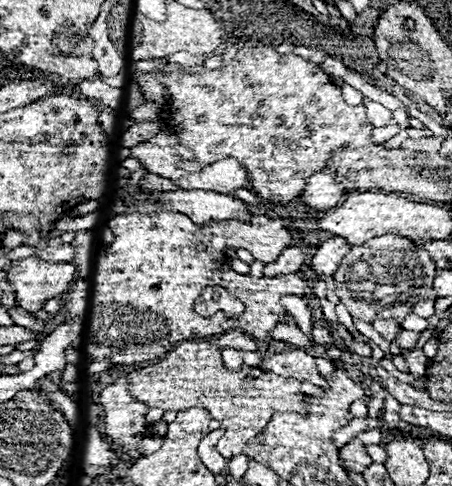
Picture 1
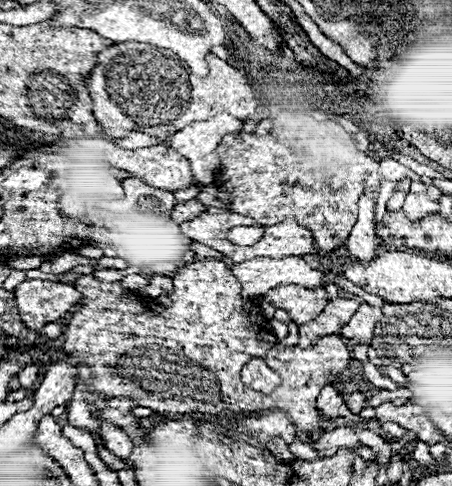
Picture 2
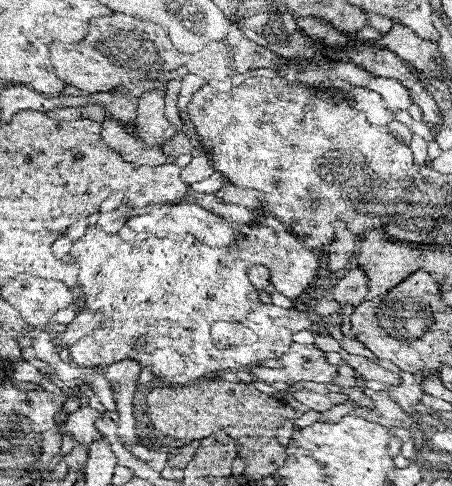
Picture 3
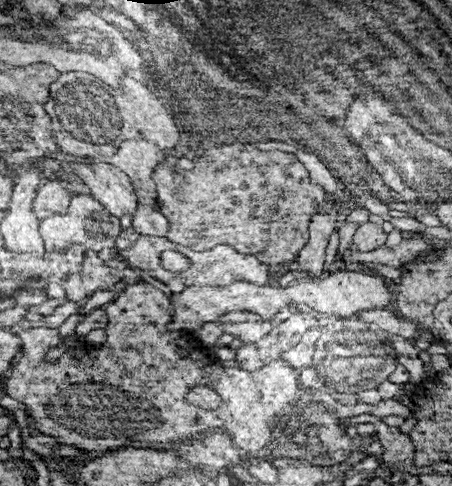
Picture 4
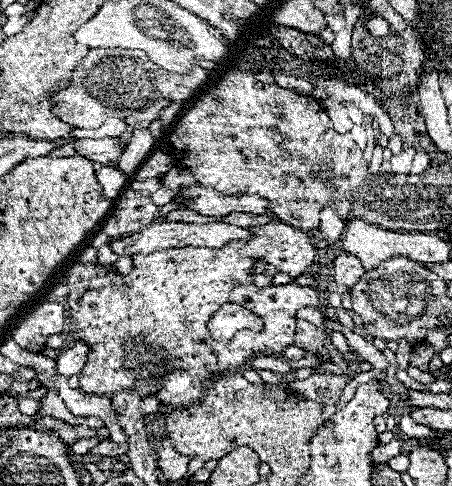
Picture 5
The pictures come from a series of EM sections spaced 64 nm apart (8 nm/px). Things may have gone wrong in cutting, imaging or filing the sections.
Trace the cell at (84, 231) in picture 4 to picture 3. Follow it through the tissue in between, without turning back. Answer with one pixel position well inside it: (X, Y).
(154, 128)

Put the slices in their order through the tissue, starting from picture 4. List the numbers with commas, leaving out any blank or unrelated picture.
4, 2, 1, 5, 3

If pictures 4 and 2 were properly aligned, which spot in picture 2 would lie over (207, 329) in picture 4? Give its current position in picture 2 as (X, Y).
(263, 301)

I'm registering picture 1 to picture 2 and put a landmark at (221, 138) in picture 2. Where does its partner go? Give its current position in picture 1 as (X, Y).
(176, 73)

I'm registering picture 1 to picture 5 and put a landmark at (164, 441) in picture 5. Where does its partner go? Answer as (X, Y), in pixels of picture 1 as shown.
(116, 393)

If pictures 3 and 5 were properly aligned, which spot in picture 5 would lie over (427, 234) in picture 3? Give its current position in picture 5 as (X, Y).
(399, 221)

